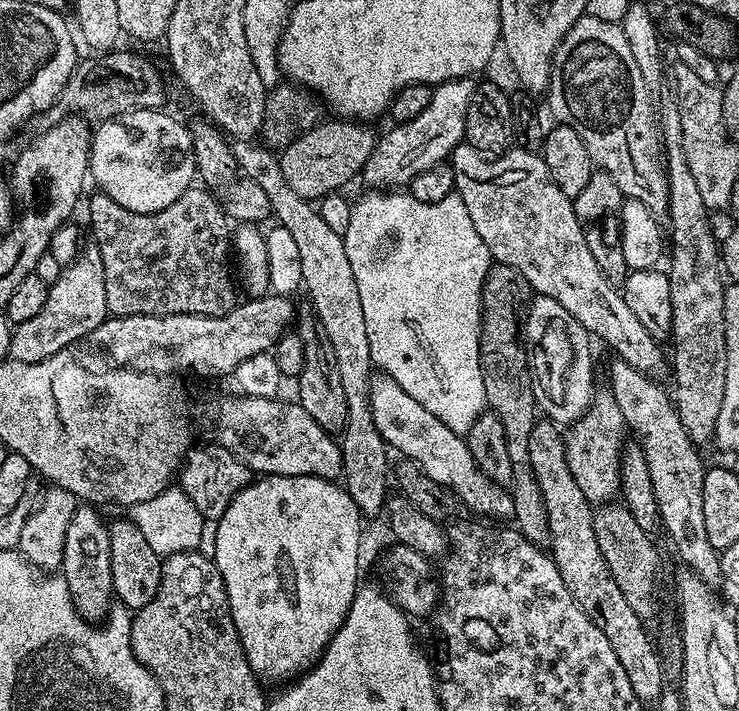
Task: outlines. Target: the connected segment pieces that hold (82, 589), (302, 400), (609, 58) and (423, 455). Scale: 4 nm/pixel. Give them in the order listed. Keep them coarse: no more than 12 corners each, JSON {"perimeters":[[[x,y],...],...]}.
{"perimeters":[[[95,507],[66,530],[62,575],[82,619],[114,604],[110,538]],[[309,303],[297,309],[297,403],[333,434],[347,404],[336,356]],[[579,16],[556,48],[553,121],[656,220],[653,97],[623,27]],[[389,376],[369,402],[387,447],[418,462],[461,505],[515,517],[465,437]]]}

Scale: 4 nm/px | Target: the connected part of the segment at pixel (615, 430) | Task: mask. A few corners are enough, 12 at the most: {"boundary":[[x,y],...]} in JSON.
{"boundary":[[609,390],[567,429],[566,462],[589,504],[621,495],[626,429]]}

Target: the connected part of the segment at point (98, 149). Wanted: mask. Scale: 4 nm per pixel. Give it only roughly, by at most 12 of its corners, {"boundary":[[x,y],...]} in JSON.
{"boundary":[[155,108],[95,129],[91,179],[166,210],[197,179],[191,131]]}

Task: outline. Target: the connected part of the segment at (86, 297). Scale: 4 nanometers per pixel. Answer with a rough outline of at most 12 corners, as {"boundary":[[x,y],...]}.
{"boundary":[[88,242],[61,267],[11,359],[40,364],[108,319],[102,254]]}

